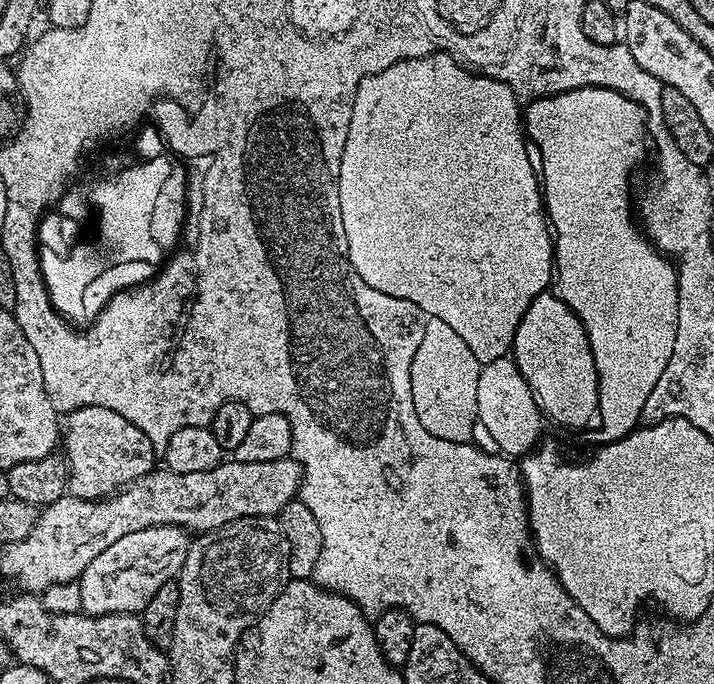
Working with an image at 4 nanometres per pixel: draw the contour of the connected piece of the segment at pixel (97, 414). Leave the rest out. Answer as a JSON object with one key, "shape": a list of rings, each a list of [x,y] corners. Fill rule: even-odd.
{"shape":[[[86,408],[69,412],[62,424],[63,440],[62,455],[68,462],[68,492],[83,500],[114,496],[158,464],[158,454],[150,438],[134,422],[126,422],[122,414]]]}

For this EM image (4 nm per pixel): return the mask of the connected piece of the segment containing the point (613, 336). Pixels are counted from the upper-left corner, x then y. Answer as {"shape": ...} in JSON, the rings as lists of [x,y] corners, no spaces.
{"shape":[[[572,84],[572,88],[556,88],[556,94],[542,92],[532,100],[532,110],[528,118],[528,126],[538,140],[540,148],[544,148],[544,190],[546,200],[538,200],[538,212],[542,216],[544,232],[548,236],[552,260],[556,274],[560,278],[560,304],[568,310],[568,314],[574,316],[578,322],[586,348],[592,358],[594,368],[594,382],[596,382],[596,402],[590,412],[590,418],[580,422],[582,428],[598,428],[592,438],[606,440],[616,438],[620,440],[628,430],[632,422],[664,422],[663,416],[652,409],[653,395],[659,387],[660,380],[671,367],[672,356],[676,355],[676,342],[680,332],[680,302],[683,300],[682,291],[682,266],[676,252],[668,252],[668,248],[660,248],[656,244],[658,236],[652,236],[648,232],[648,220],[644,220],[644,200],[648,200],[648,192],[656,188],[656,180],[660,180],[659,161],[660,145],[657,131],[651,127],[652,113],[647,103],[636,102],[628,94],[624,94],[618,88],[614,88],[614,94],[608,92],[608,84]]]}

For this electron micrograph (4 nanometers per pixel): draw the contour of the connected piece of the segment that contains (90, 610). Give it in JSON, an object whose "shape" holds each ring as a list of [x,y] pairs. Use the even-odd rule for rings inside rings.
{"shape":[[[150,526],[146,530],[134,530],[126,538],[118,538],[114,546],[106,546],[90,566],[80,575],[82,590],[80,612],[85,616],[105,616],[119,612],[140,614],[159,587],[175,581],[180,575],[182,562],[186,562],[190,536],[178,526]]]}

